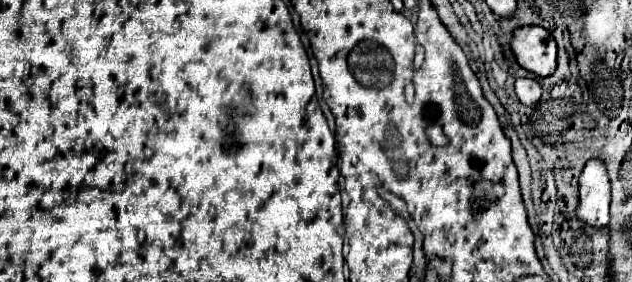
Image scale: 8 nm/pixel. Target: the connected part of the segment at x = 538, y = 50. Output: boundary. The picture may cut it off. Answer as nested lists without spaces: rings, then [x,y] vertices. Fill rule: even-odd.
[[[529,25],[515,29],[511,39],[511,51],[523,69],[539,77],[551,75],[557,67],[555,39],[543,27]]]

